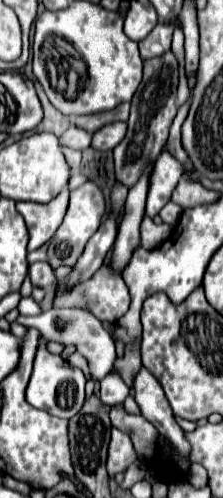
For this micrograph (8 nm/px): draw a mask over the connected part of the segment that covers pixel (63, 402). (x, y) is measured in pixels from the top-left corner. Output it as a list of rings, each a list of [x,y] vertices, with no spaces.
[[[41,339],[41,343],[39,343],[39,351],[37,351],[37,357],[35,357],[31,381],[27,385],[27,395],[25,395],[27,403],[35,409],[47,411],[49,415],[55,415],[55,417],[61,417],[61,419],[71,419],[83,407],[85,375],[83,375],[81,369],[75,369],[67,361],[63,361],[59,355],[51,355],[45,349],[45,343],[47,343],[45,339]]]

